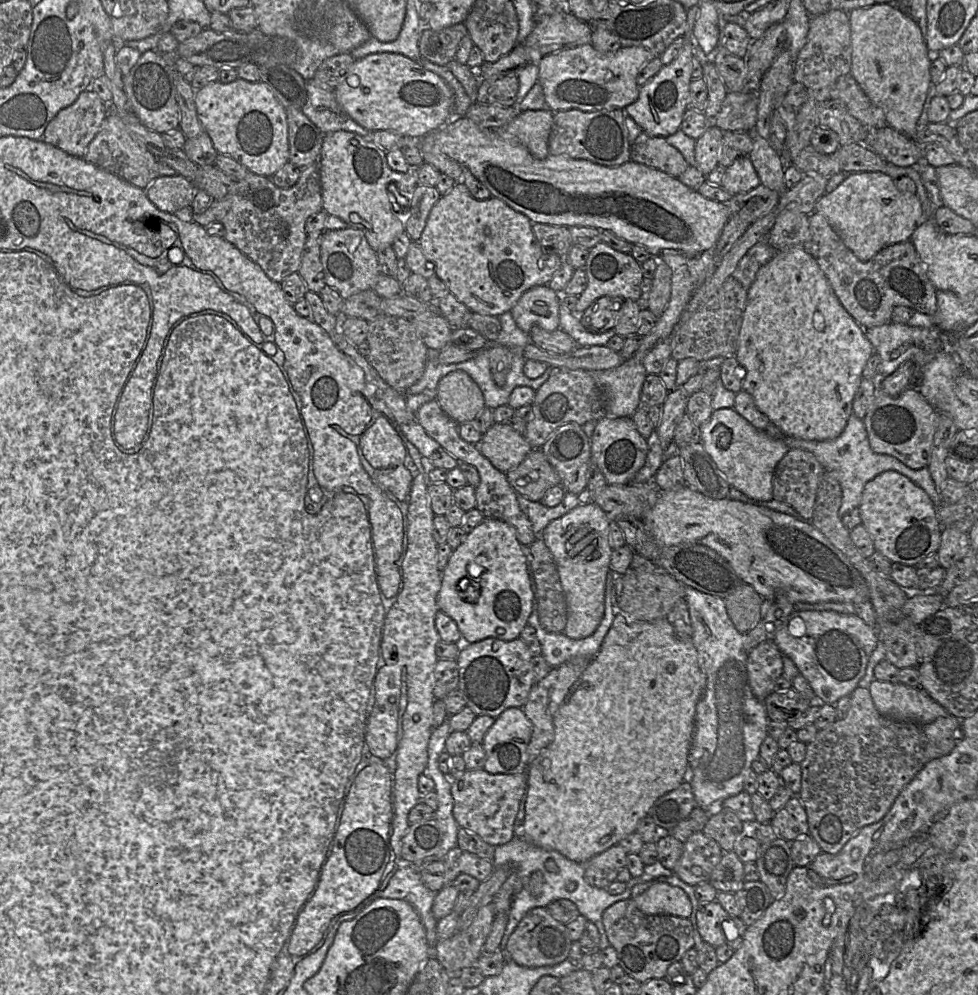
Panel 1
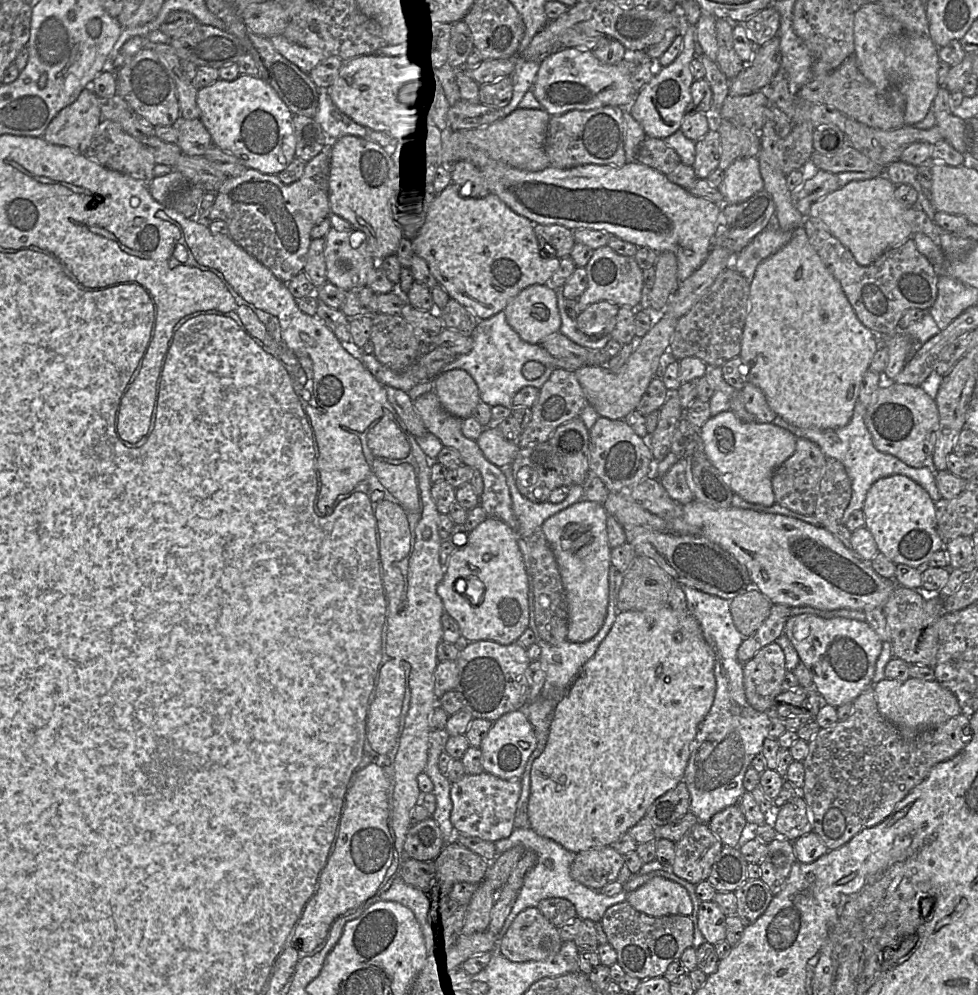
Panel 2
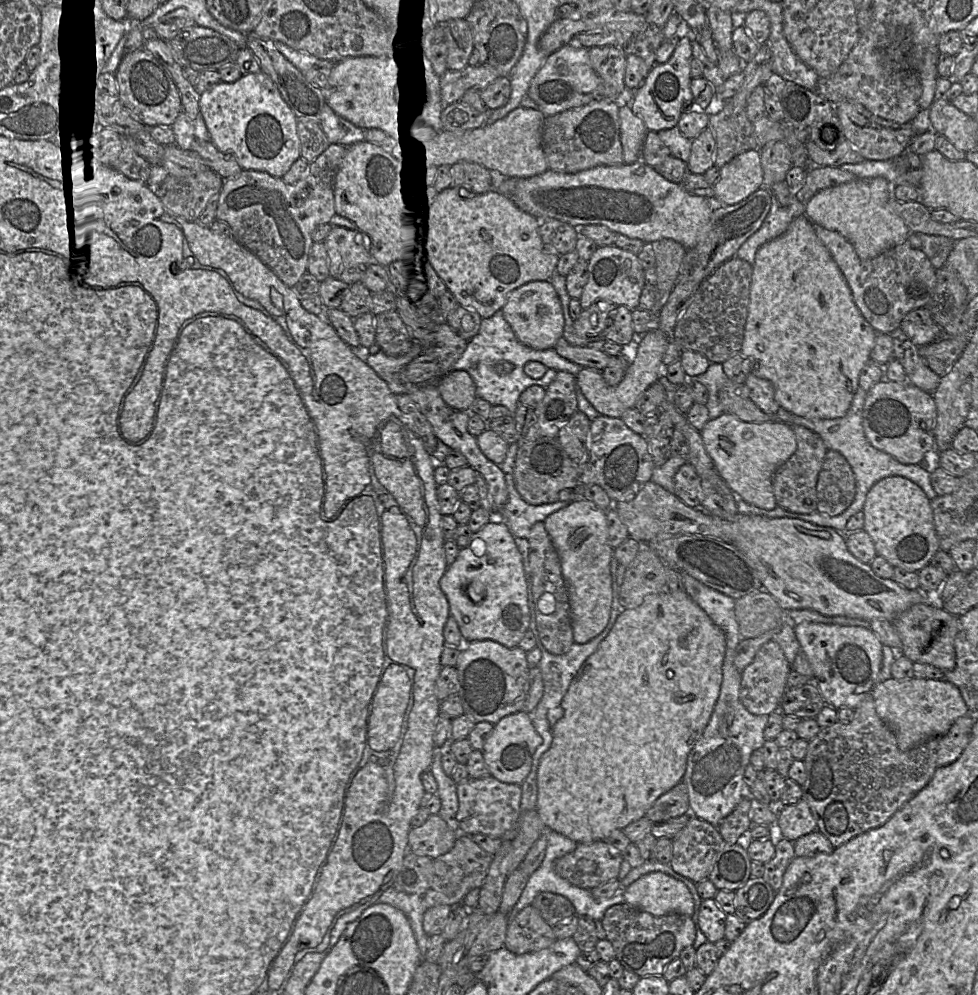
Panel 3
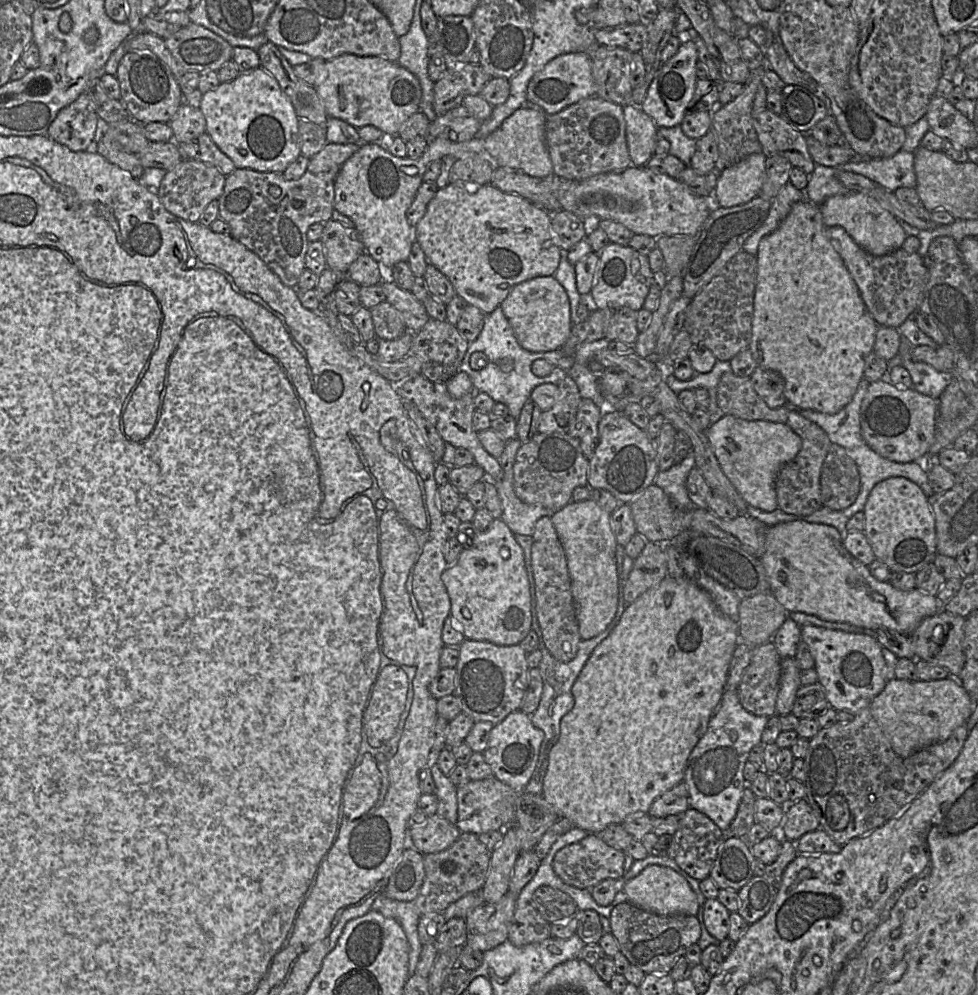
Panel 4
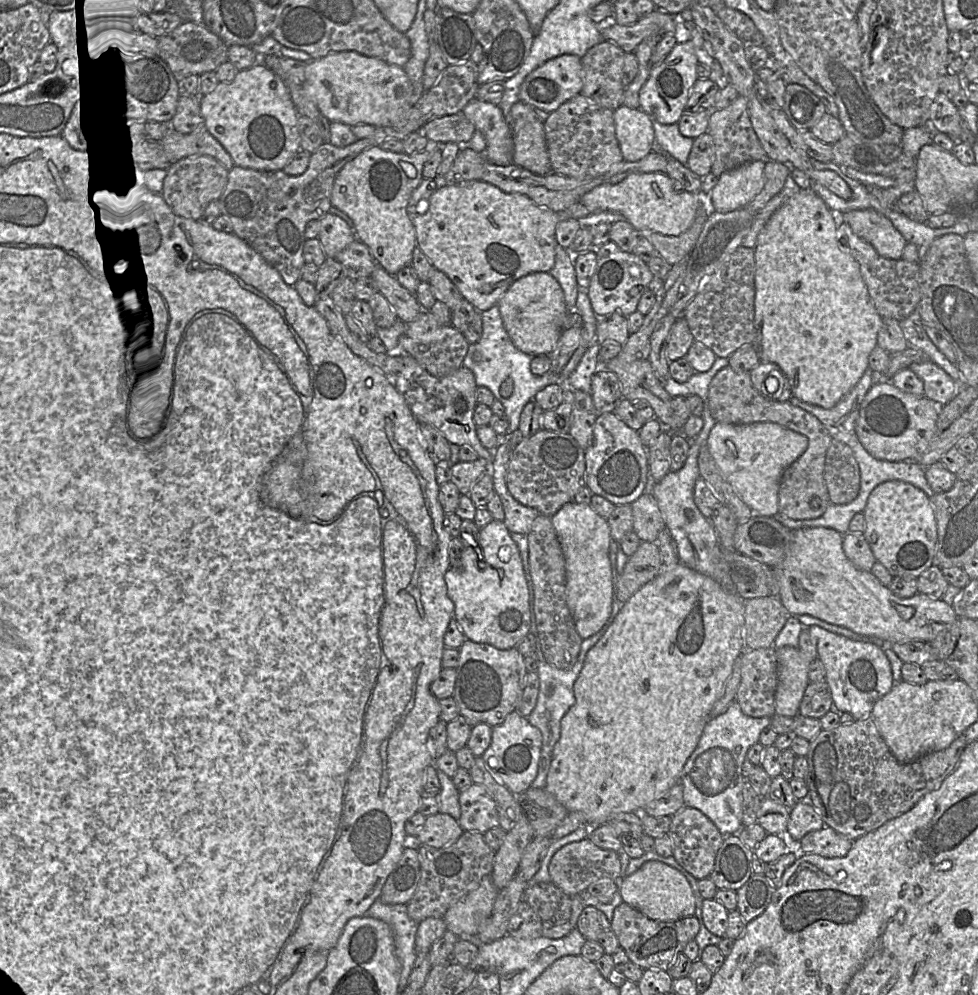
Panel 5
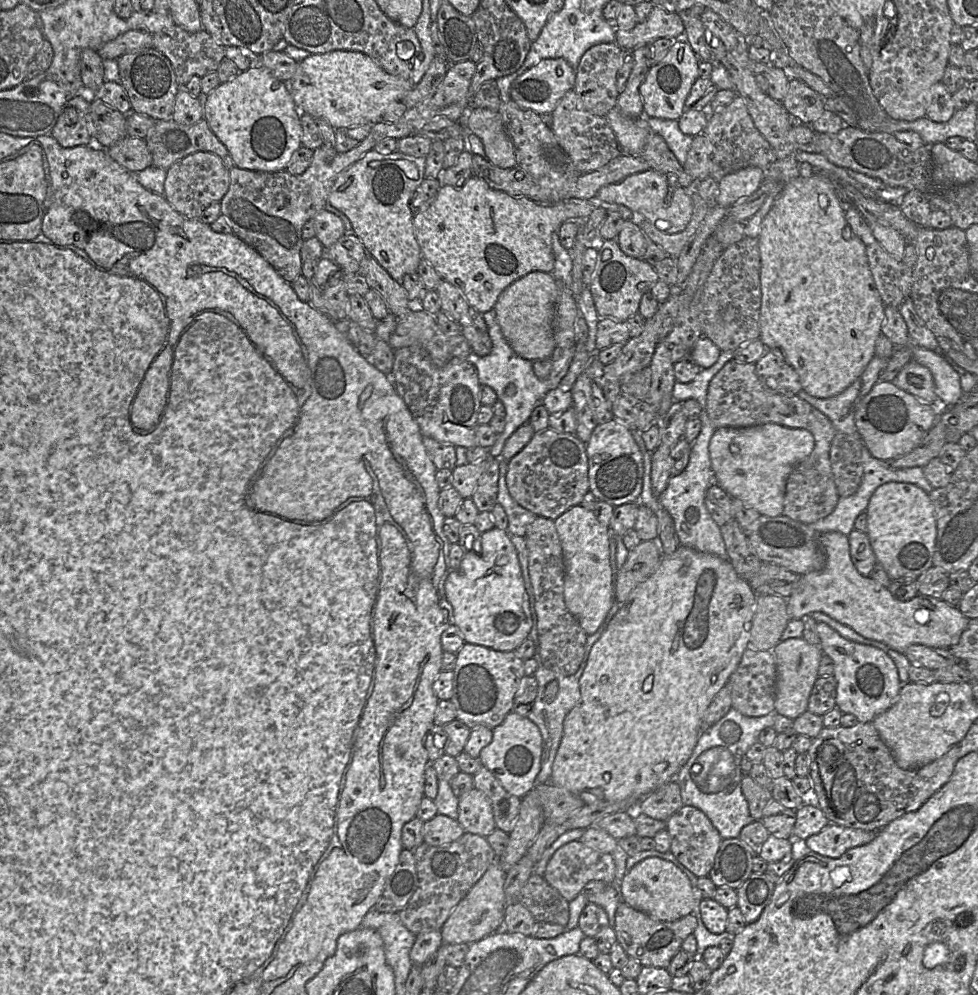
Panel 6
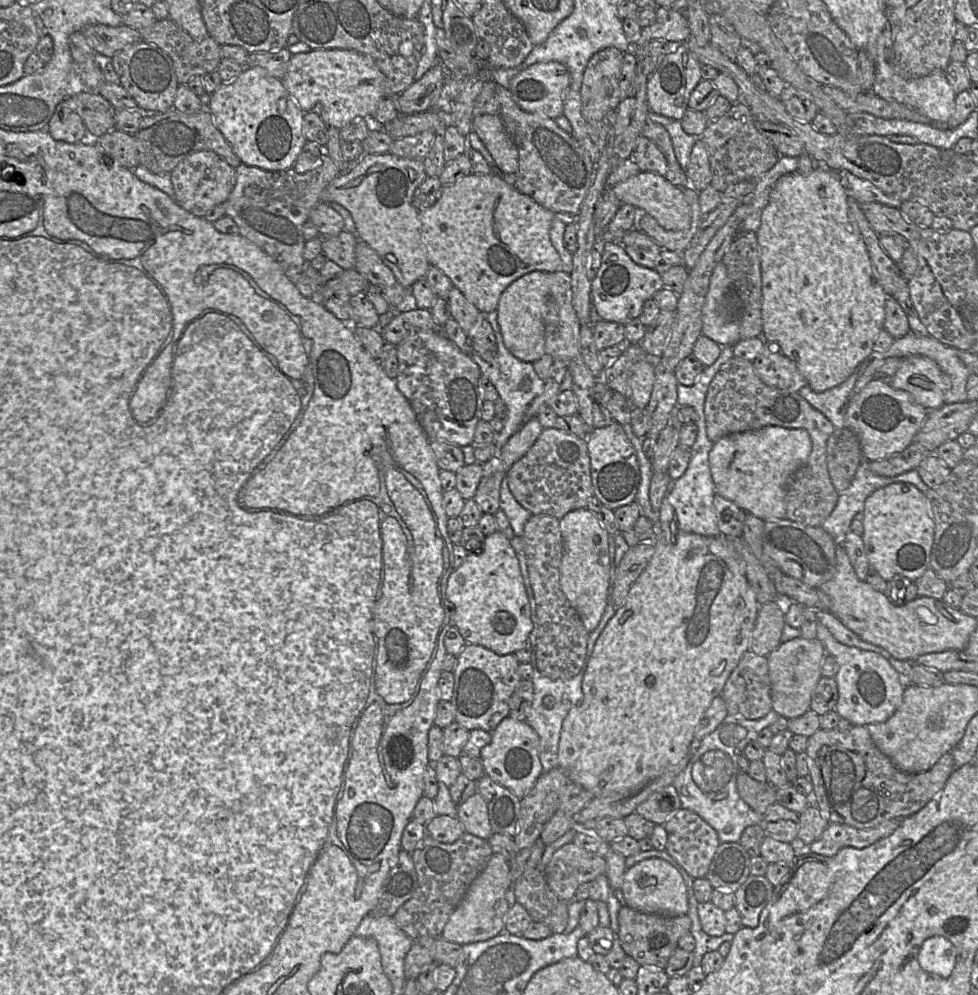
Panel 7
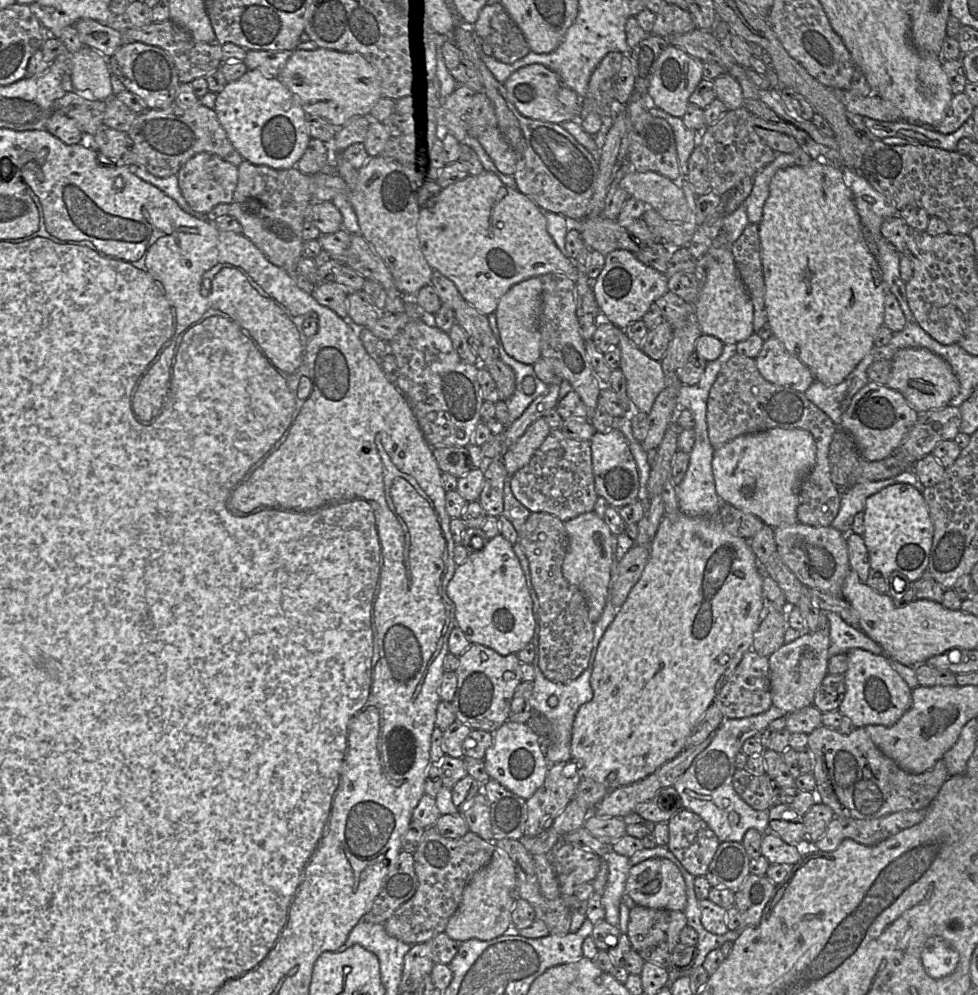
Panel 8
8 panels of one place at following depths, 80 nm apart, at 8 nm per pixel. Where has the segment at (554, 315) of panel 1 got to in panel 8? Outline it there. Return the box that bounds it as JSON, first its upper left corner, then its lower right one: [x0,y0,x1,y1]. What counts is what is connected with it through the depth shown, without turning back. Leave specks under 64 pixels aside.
[495,277,541,365]

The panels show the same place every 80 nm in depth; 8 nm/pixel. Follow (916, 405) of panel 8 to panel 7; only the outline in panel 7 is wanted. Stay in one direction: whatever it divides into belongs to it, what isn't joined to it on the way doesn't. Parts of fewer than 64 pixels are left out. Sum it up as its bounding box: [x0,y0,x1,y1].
[890,355,950,409]

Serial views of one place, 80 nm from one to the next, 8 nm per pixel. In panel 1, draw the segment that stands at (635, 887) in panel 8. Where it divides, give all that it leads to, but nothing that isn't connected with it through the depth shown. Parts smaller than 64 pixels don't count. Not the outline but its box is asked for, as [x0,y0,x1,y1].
[633,883,692,918]

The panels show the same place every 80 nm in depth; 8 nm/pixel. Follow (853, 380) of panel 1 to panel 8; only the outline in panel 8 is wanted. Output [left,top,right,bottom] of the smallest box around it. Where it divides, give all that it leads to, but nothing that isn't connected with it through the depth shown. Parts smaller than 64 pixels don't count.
[759,159,888,386]

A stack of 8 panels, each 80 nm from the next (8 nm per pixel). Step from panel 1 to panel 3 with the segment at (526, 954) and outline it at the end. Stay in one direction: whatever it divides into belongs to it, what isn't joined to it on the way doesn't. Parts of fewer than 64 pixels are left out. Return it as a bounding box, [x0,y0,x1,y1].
[504,904,556,955]

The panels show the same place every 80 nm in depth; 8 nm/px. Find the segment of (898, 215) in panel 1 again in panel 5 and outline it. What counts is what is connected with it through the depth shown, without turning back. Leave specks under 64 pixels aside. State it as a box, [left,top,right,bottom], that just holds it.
[835,208,908,260]

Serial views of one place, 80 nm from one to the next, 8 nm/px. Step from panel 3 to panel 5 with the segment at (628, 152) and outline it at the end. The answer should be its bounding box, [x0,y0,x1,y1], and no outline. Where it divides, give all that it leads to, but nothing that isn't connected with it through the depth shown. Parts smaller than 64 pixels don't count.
[613,105,656,162]

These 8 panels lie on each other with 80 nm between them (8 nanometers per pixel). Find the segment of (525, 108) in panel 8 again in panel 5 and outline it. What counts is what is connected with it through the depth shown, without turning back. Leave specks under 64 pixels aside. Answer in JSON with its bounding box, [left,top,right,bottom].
[519,54,582,113]

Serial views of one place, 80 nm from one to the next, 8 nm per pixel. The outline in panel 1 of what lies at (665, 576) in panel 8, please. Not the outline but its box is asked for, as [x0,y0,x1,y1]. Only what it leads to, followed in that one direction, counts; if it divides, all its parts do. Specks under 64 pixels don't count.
[524,613,706,863]

